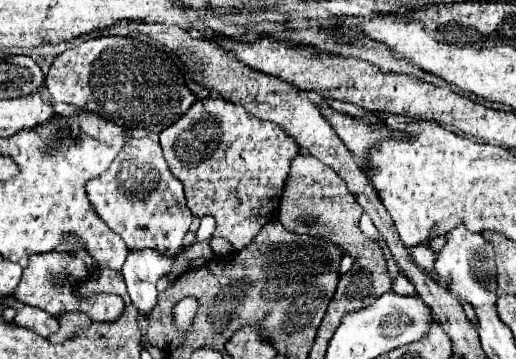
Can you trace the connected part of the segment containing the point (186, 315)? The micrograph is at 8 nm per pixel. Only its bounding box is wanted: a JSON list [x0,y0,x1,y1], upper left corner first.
[173,297,199,333]

